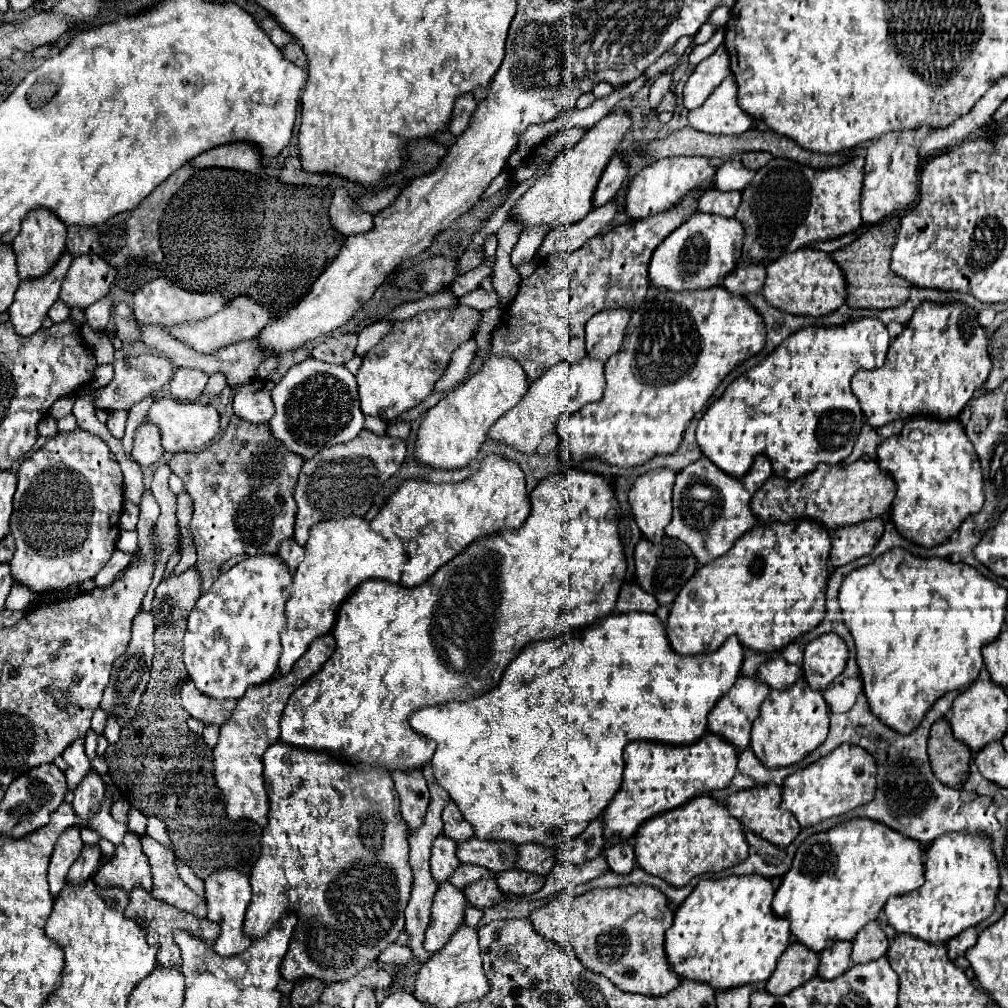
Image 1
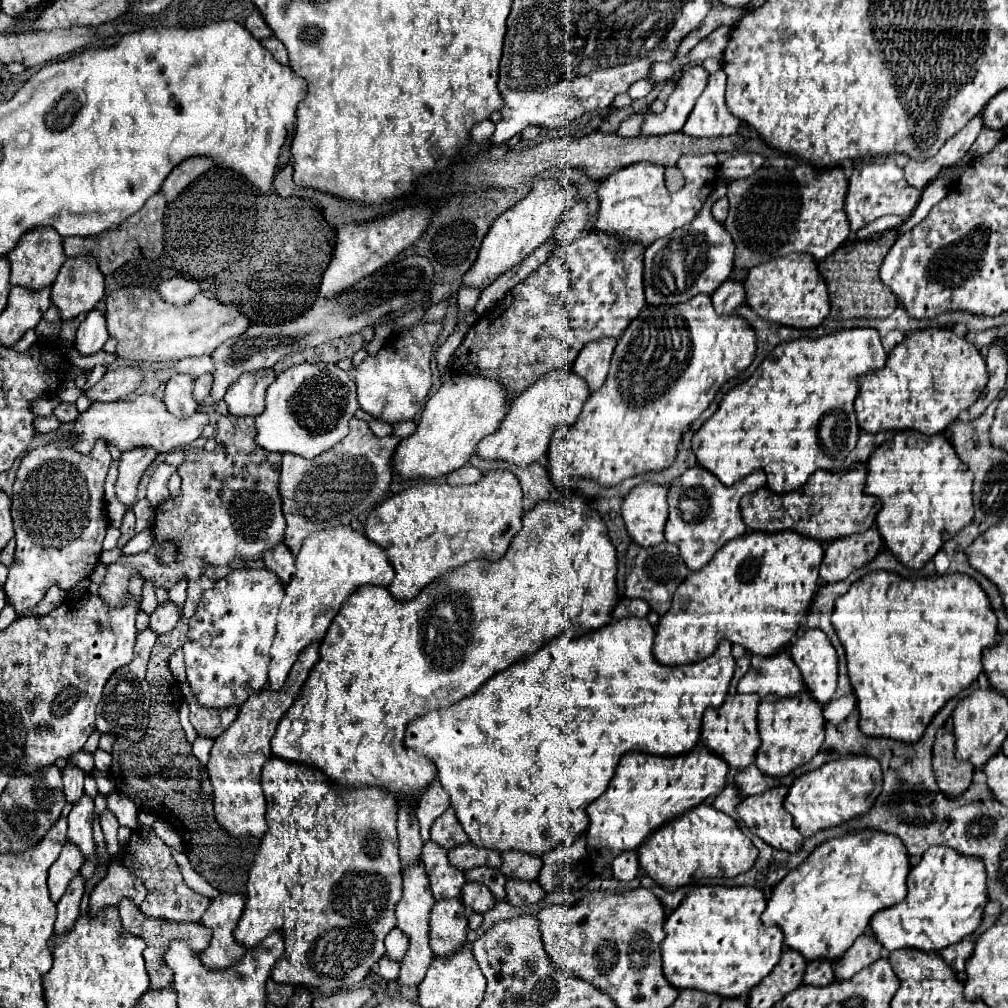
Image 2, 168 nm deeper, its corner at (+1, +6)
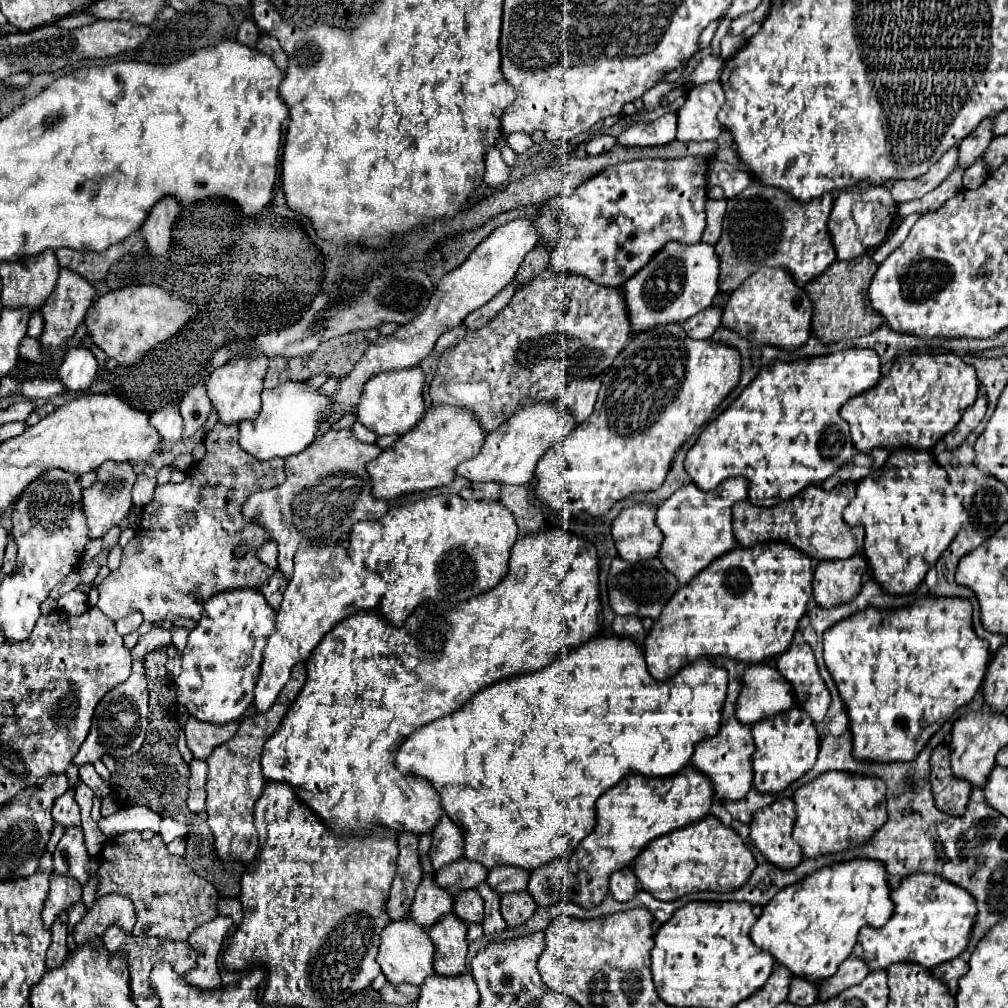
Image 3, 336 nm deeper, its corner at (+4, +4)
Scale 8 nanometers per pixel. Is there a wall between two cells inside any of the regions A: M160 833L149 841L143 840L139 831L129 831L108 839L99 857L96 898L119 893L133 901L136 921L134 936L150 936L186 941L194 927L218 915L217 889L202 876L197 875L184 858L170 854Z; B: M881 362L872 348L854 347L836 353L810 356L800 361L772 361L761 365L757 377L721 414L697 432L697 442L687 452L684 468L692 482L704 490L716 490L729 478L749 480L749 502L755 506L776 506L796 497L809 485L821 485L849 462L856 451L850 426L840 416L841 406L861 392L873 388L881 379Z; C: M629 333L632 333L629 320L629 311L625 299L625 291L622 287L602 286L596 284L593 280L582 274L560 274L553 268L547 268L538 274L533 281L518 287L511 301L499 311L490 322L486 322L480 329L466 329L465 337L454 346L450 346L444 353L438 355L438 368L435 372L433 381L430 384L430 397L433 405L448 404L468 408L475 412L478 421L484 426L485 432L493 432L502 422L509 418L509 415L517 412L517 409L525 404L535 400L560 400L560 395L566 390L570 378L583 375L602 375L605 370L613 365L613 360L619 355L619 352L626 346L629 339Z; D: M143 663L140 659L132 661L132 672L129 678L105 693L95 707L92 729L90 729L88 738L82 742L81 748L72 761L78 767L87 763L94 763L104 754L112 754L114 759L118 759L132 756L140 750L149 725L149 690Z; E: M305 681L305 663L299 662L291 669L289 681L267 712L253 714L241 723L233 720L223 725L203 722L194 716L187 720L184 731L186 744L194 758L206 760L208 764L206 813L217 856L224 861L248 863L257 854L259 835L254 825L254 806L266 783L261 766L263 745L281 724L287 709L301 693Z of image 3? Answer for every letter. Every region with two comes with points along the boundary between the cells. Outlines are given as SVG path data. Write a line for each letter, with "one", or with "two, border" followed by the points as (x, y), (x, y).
A: one
B: one
C: one
D: one
E: two, border (240, 723), (233, 736), (217, 745), (206, 760)

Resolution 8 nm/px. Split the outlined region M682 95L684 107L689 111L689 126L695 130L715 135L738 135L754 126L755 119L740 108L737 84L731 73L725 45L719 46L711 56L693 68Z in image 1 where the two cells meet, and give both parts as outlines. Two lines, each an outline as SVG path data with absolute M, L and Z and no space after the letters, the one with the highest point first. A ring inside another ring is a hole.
M721 45L711 56L693 68L682 93L684 107L691 111L703 105L711 92L729 75L732 75L729 52L725 45Z
M729 75L697 109L688 112L689 126L715 135L738 135L750 130L754 120L740 108L735 78Z

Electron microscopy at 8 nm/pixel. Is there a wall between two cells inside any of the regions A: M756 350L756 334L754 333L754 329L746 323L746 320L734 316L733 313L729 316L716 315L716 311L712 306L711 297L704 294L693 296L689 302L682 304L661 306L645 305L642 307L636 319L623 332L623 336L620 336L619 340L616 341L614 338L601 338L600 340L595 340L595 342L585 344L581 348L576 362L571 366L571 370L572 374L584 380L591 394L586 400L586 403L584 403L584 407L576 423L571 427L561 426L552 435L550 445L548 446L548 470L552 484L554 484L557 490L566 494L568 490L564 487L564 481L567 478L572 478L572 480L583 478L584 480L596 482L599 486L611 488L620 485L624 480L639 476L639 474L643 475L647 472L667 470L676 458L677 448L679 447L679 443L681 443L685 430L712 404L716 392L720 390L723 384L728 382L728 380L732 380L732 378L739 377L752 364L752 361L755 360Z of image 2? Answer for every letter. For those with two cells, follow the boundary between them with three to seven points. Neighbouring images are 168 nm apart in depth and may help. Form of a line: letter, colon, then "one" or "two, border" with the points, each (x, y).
A: two, border (617, 341), (610, 356), (610, 365), (605, 380), (600, 387), (591, 393)

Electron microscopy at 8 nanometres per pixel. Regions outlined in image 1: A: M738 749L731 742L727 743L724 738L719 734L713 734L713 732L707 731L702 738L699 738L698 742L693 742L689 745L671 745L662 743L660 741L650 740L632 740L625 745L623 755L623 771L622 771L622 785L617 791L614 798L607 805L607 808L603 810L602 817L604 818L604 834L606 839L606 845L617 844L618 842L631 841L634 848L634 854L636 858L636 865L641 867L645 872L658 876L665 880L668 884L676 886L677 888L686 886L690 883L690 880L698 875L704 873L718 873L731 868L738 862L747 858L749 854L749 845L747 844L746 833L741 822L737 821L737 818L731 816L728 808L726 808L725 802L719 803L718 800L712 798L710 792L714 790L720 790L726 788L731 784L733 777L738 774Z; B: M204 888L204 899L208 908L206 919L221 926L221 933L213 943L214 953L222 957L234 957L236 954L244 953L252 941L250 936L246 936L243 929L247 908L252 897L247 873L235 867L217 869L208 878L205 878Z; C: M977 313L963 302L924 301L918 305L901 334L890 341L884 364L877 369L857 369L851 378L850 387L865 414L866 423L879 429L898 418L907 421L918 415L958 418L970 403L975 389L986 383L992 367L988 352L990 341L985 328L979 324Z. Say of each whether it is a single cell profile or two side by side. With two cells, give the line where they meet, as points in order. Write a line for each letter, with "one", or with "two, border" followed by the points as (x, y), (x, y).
A: two, border (709, 795), (696, 795), (675, 807), (652, 815), (634, 832), (631, 840)
B: one
C: one

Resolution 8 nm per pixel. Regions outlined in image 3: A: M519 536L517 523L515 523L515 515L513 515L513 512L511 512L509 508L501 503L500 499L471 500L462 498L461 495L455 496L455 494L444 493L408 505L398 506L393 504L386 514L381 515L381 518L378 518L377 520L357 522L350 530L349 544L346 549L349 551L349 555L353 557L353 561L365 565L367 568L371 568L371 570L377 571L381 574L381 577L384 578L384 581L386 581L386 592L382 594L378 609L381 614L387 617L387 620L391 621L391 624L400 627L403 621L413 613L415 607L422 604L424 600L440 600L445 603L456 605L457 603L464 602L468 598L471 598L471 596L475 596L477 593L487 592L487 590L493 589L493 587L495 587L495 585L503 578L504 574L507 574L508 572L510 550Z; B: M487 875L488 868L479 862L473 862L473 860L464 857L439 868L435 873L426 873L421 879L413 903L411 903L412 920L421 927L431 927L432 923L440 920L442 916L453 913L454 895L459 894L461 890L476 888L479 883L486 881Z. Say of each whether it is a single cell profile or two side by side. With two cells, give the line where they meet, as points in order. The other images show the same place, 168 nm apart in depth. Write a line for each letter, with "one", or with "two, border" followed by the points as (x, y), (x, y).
A: one
B: two, border (434, 873), (434, 880), (453, 895)

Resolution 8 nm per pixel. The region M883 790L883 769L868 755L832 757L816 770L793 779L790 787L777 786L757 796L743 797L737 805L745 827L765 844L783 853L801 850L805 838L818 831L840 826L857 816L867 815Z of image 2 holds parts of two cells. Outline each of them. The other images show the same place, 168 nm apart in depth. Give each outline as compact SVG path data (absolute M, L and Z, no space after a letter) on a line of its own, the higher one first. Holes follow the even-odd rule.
M868 755L832 757L816 770L793 779L783 806L804 838L818 831L840 826L857 816L867 815L883 790L883 769L877 760Z
M777 786L758 793L757 796L743 797L737 805L737 811L745 827L748 827L748 830L762 839L765 844L783 853L795 853L801 850L805 838L796 829L792 815L783 806L788 789L789 787L786 786Z

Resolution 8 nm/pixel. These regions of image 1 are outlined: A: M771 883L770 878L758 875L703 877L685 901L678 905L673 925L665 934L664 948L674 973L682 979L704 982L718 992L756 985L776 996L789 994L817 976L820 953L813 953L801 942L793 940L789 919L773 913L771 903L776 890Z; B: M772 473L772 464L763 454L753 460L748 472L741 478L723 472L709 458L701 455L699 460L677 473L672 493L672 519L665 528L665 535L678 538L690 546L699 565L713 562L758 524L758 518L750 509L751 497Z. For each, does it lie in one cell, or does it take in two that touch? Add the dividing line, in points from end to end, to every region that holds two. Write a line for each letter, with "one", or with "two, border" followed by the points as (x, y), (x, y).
A: two, border (792, 940), (778, 958), (773, 973), (762, 987)
B: one

